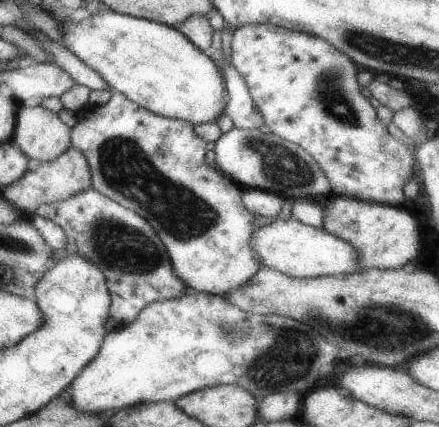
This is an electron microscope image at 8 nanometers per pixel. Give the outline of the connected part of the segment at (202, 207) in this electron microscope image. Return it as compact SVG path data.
M118 91L112 92L110 99L104 105L92 105L86 103L74 114L76 123L70 128L69 136L71 147L80 150L80 152L84 154L84 158L86 158L86 162L90 169L91 188L112 199L114 202L117 202L120 206L133 210L138 216L141 216L146 222L148 222L148 224L150 224L166 249L166 254L168 255L168 260L170 260L174 276L180 278L180 280L184 282L184 286L201 293L223 295L226 294L228 290L240 286L240 284L246 282L251 276L256 274L256 271L261 267L260 260L258 260L256 253L252 252L252 248L248 246L250 234L252 234L252 230L255 230L256 228L254 226L253 214L250 214L250 212L242 206L242 188L233 180L224 176L218 168L212 168L212 166L206 162L206 159L204 158L206 154L206 143L203 140L200 140L200 137L192 132L193 124L152 114L151 112L148 112L148 110L144 110L144 108L138 106L135 102L128 100L128 98Z

